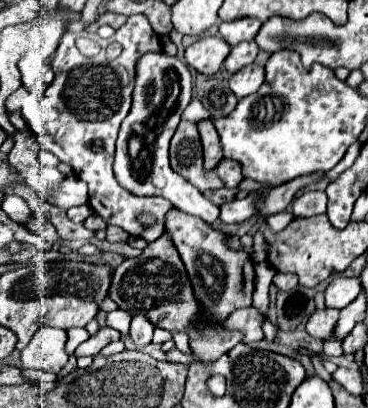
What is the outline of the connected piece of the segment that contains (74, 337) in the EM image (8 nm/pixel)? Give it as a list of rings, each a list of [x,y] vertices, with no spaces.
[[[69,329],[69,331],[67,331],[67,343],[65,343],[67,353],[73,355],[73,351],[75,351],[83,341],[87,341],[87,339],[89,339],[89,333],[87,333],[85,329]]]

